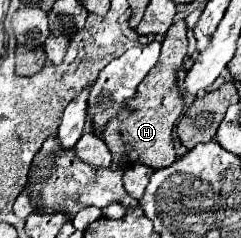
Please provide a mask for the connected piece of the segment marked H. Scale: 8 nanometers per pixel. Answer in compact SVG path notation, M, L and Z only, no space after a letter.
M181 19L169 27L163 39L161 57L157 65L141 81L133 101L129 101L127 107L119 113L119 117L113 119L109 127L103 131L103 141L107 143L113 155L113 163L121 161L123 155L127 155L131 163L141 163L155 169L167 167L175 161L171 131L183 111L181 93L177 91L177 83L175 83L175 71L181 67L185 55L187 55L187 23L185 19Z

